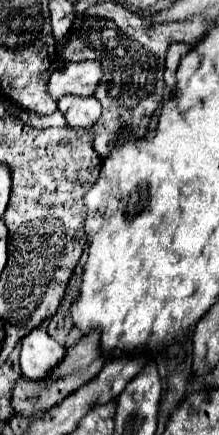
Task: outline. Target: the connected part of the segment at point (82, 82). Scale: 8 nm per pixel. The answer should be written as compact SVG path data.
M85 60L77 64L65 64L63 70L55 70L49 78L49 90L55 100L63 94L79 94L79 96L93 96L99 80L103 76L103 64L95 60Z

